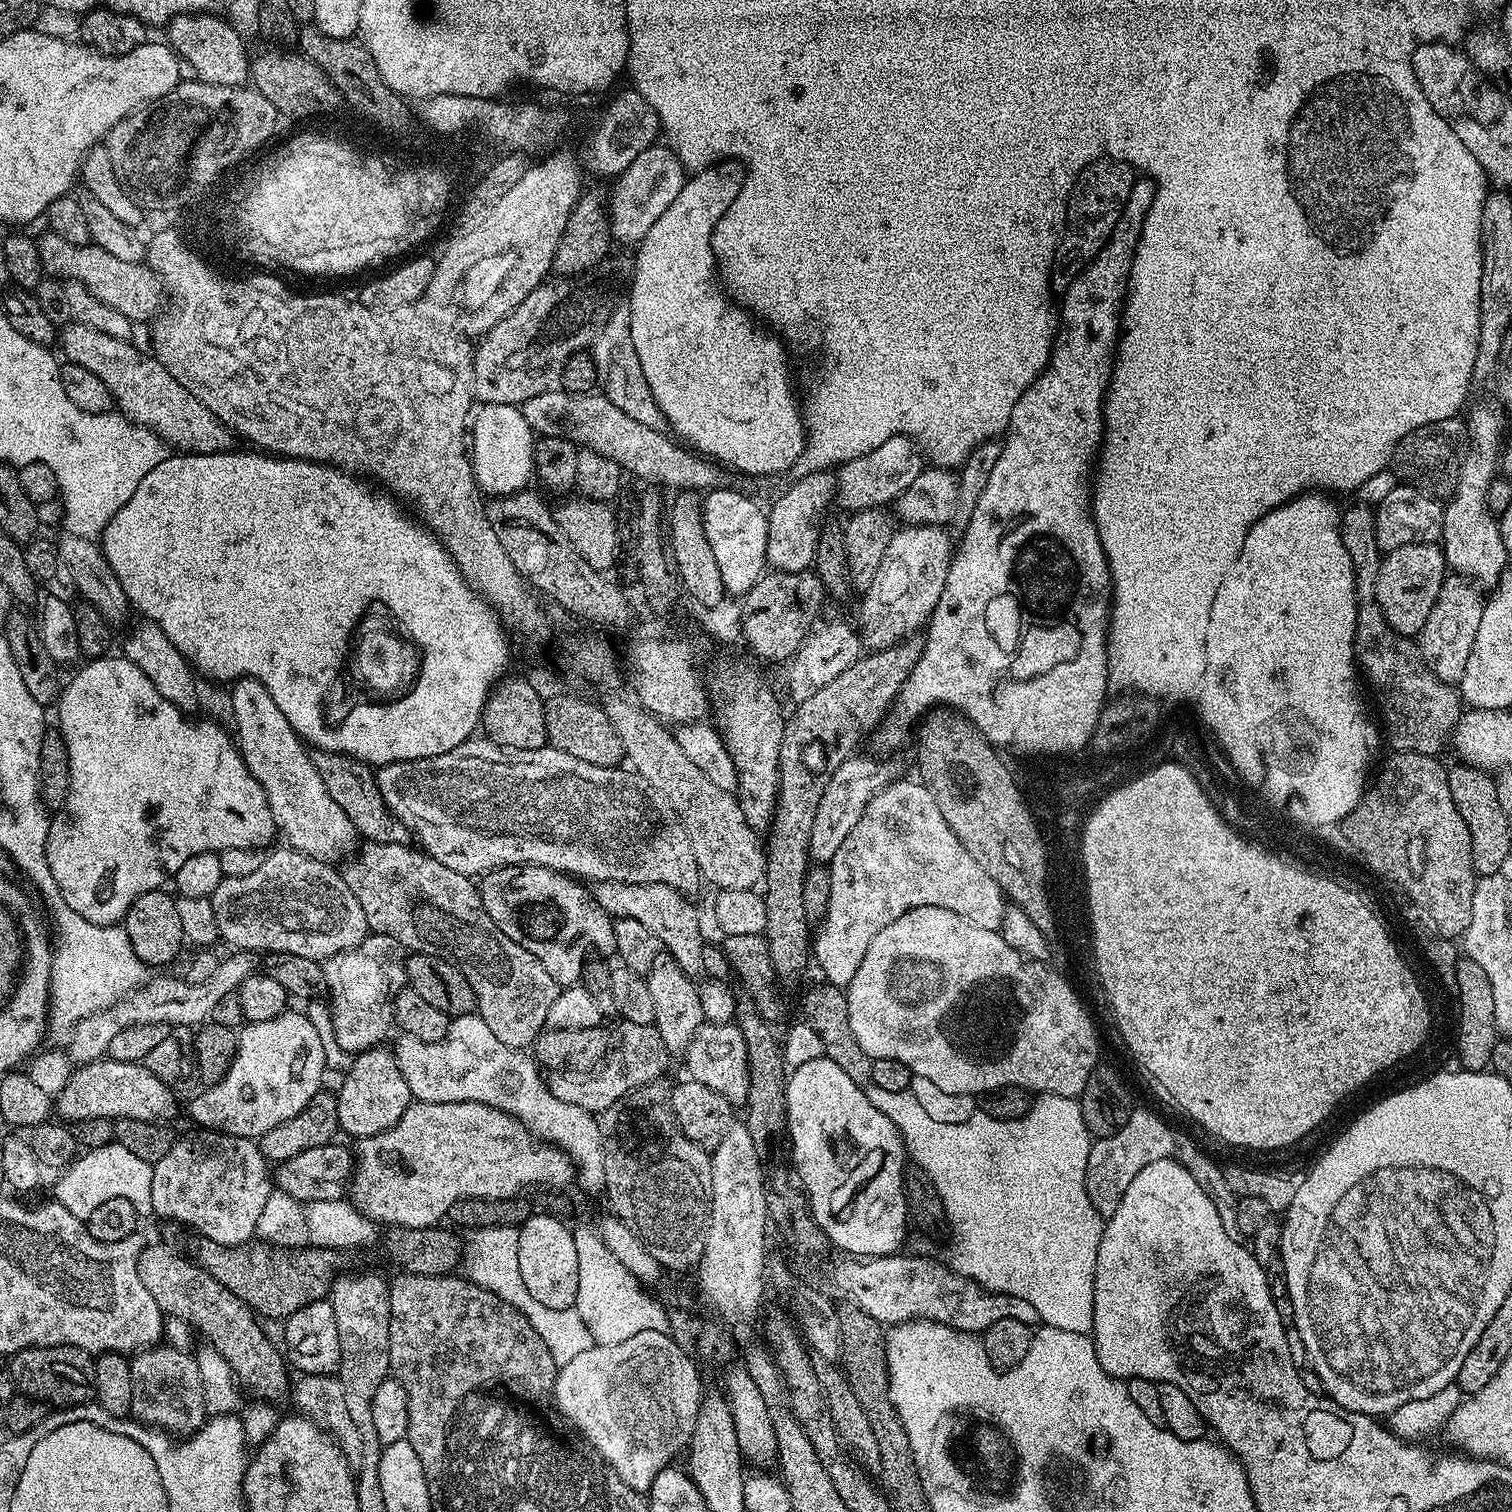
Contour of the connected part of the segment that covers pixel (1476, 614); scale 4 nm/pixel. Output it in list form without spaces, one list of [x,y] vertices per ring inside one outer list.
[[[1459,574],[1445,575],[1442,590],[1438,590],[1438,602],[1434,602],[1434,610],[1430,610],[1430,618],[1426,618],[1426,626],[1422,626],[1418,637],[1420,653],[1426,666],[1444,684],[1459,685],[1462,674],[1466,674],[1466,662],[1470,658],[1470,650],[1474,650],[1474,634],[1478,634],[1478,622],[1482,622],[1482,610],[1485,597],[1480,596],[1481,589],[1468,577]]]

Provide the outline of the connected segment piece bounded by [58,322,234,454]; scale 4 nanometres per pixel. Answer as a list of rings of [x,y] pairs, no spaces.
[[[75,322],[63,325],[62,331],[58,336],[58,345],[64,351],[64,360],[70,364],[81,364],[86,366],[93,374],[98,374],[102,382],[106,382],[106,390],[110,390],[112,403],[118,409],[120,415],[135,424],[141,424],[143,428],[149,428],[154,434],[158,434],[173,449],[179,450],[184,454],[197,452],[198,454],[214,454],[215,452],[227,452],[233,447],[234,433],[231,428],[227,428],[218,417],[211,412],[182,382],[170,374],[157,362],[155,355],[143,352],[140,348],[132,345],[131,339],[110,338],[110,334],[102,334],[102,330],[94,330],[90,326],[82,326]]]

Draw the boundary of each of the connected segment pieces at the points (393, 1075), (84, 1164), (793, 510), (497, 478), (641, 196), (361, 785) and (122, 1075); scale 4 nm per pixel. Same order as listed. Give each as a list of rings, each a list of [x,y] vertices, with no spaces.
[[[384,1046],[359,1053],[347,1065],[344,1074],[340,1092],[335,1093],[335,1098],[338,1102],[339,1131],[348,1136],[363,1138],[391,1130],[414,1100],[412,1090],[396,1063],[395,1055],[389,1049],[387,1052]]]
[[[113,1142],[101,1148],[89,1148],[81,1151],[76,1159],[59,1173],[60,1181],[56,1184],[55,1203],[61,1204],[74,1218],[87,1222],[90,1210],[110,1198],[122,1198],[127,1195],[128,1201],[137,1210],[149,1203],[152,1194],[152,1181],[149,1169],[138,1154],[130,1154],[126,1146]]]
[[[831,471],[808,472],[793,486],[789,492],[784,492],[772,504],[772,512],[767,513],[768,518],[768,558],[767,563],[777,572],[806,572],[815,562],[815,548],[818,546],[819,534],[822,525],[820,512],[824,512],[834,500],[836,491],[836,478]]]
[[[486,404],[477,407],[470,424],[470,459],[472,475],[481,493],[488,495],[489,492],[489,497],[499,498],[525,491],[529,487],[528,479],[531,481],[534,476],[533,447],[532,427],[526,418],[522,418],[517,405]]]
[[[641,147],[638,158],[626,166],[621,176],[615,177],[612,197],[606,200],[608,223],[612,230],[612,239],[617,245],[639,245],[640,241],[650,234],[650,226],[666,214],[666,209],[678,198],[678,190],[682,190],[686,179],[686,170],[682,162],[668,147]]]
[[[317,751],[312,756],[314,766],[322,776],[322,782],[331,798],[338,802],[338,806],[352,819],[359,835],[365,841],[377,844],[403,844],[406,840],[406,829],[402,822],[388,811],[383,802],[383,796],[376,784],[373,769],[367,764],[360,763],[350,756],[341,756],[334,752]]]
[[[105,1058],[79,1065],[73,1071],[66,1086],[54,1096],[54,1112],[64,1122],[86,1118],[106,1118],[113,1122],[122,1119],[164,1122],[176,1108],[172,1091],[166,1082],[150,1074],[143,1063],[131,1064]]]

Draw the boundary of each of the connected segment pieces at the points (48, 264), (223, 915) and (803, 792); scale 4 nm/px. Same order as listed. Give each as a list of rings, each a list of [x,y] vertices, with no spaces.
[[[49,230],[44,234],[45,236],[39,237],[38,240],[40,265],[49,277],[59,278],[64,282],[78,281],[90,290],[90,294],[94,294],[94,298],[106,302],[106,306],[118,310],[118,314],[126,314],[126,318],[134,322],[148,319],[151,321],[161,311],[160,303],[163,302],[164,296],[166,300],[164,282],[147,263],[126,262],[114,258],[91,242],[84,245],[66,242]]]
[[[289,846],[271,852],[265,855],[262,866],[258,866],[254,874],[246,874],[242,878],[226,876],[212,892],[210,899],[220,931],[219,939],[225,940],[229,949],[243,950],[249,954],[289,952],[323,962],[342,950],[358,946],[358,942],[369,935],[366,914],[362,914],[362,902],[354,898],[354,890],[346,886],[343,875],[337,869],[335,872],[331,863],[315,860]]]
[[[917,634],[909,636],[907,640],[903,640],[901,644],[896,644],[893,648],[881,648],[879,650],[869,651],[867,654],[861,655],[860,659],[854,662],[854,666],[849,666],[846,670],[842,670],[842,674],[838,674],[838,678],[834,678],[834,682],[822,686],[822,690],[818,690],[818,694],[813,694],[810,698],[799,701],[795,705],[792,716],[787,717],[784,725],[784,733],[782,734],[782,750],[780,751],[780,789],[778,790],[778,798],[776,799],[776,812],[772,815],[772,826],[766,833],[766,867],[764,870],[764,879],[762,881],[764,901],[766,902],[766,926],[763,930],[763,937],[768,941],[768,949],[770,950],[770,962],[776,971],[777,981],[781,985],[792,984],[804,971],[807,970],[808,964],[810,968],[810,925],[806,918],[806,909],[802,906],[802,886],[804,885],[804,876],[810,867],[810,857],[808,855],[808,843],[810,842],[810,826],[814,826],[814,814],[818,814],[818,802],[822,802],[822,793],[826,790],[826,786],[830,786],[830,778],[834,778],[834,770],[838,770],[838,766],[842,766],[842,762],[847,760],[849,756],[857,751],[856,748],[860,744],[860,739],[879,722],[884,716],[884,711],[889,711],[893,705],[896,695],[900,693],[900,688],[904,684],[906,678],[912,672],[912,667],[918,662],[918,658],[924,649],[925,637]]]

